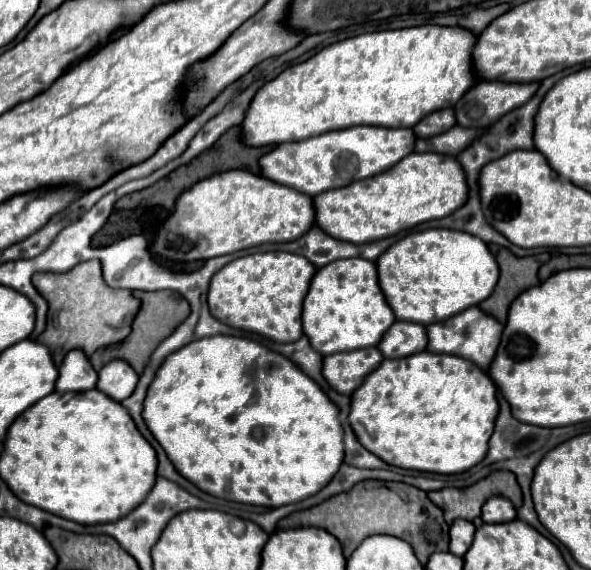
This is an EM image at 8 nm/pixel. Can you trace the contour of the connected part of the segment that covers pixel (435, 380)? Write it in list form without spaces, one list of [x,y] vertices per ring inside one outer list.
[[[421,351],[421,353],[409,355],[409,357],[403,357],[403,359],[383,359],[379,369],[375,369],[375,373],[369,373],[367,381],[363,381],[363,385],[353,393],[349,423],[351,423],[357,439],[365,445],[365,449],[369,449],[377,457],[381,457],[385,463],[397,465],[397,467],[403,467],[403,469],[425,471],[425,473],[453,475],[453,473],[469,471],[471,467],[475,467],[477,463],[483,461],[483,455],[487,455],[487,445],[489,445],[489,439],[491,439],[491,429],[495,427],[495,413],[499,413],[497,387],[495,387],[495,383],[491,381],[491,377],[485,371],[481,371],[477,365],[471,365],[471,361],[467,361],[463,357],[437,355],[437,353],[431,353],[431,351]]]

